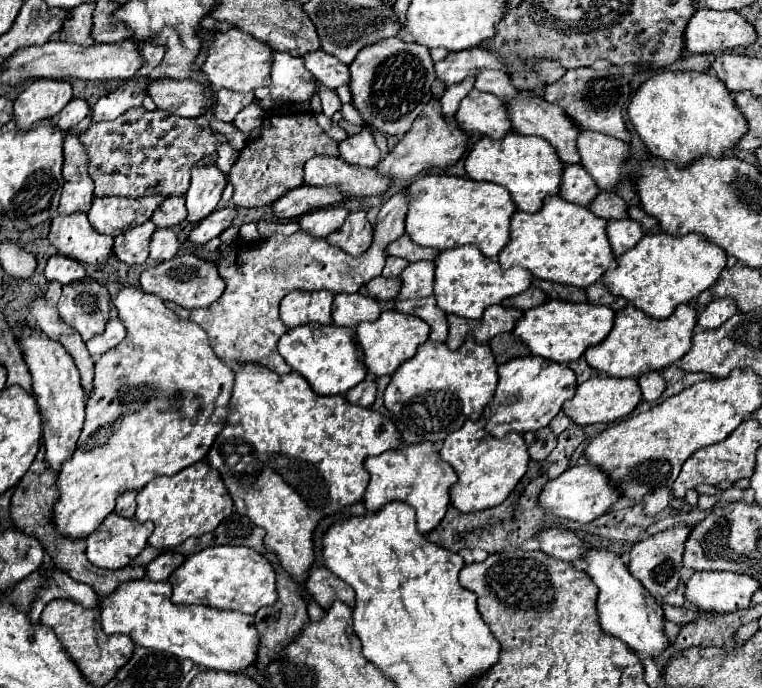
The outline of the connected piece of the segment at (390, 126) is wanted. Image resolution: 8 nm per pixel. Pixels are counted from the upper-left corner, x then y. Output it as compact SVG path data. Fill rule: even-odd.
M400 38L378 40L378 44L362 48L348 68L352 104L372 130L402 136L412 128L416 116L432 100L430 88L436 74L434 62L424 46L410 44Z

